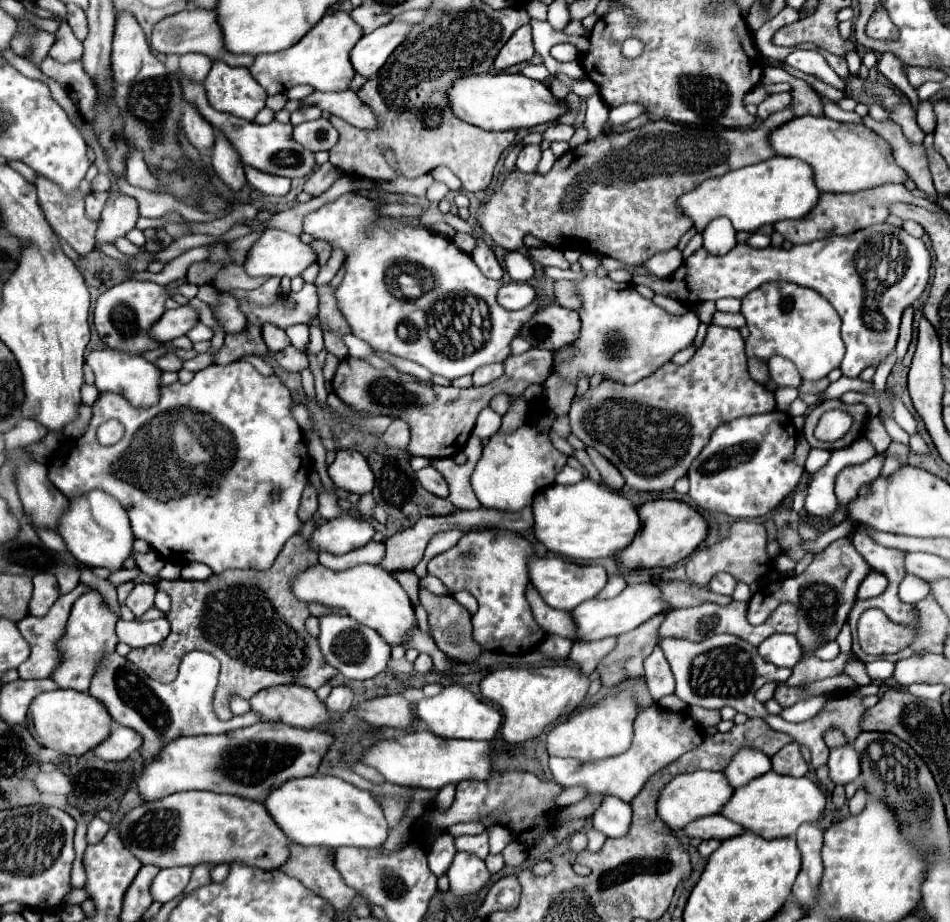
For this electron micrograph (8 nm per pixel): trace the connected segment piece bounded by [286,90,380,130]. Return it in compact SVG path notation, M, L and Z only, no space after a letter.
M344 90L344 92L314 92L310 96L306 96L304 100L288 100L286 102L286 110L294 112L300 106L318 106L320 110L326 110L334 116L340 116L342 120L350 122L356 128L364 128L364 130L372 130L378 128L378 118L372 112L370 106L366 106L364 102L360 102L358 94L352 90Z

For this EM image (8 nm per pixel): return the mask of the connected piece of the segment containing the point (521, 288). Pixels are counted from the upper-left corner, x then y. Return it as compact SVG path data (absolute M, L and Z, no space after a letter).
M510 282L502 286L498 292L498 304L504 306L506 310L520 310L528 306L534 298L536 290L528 282Z

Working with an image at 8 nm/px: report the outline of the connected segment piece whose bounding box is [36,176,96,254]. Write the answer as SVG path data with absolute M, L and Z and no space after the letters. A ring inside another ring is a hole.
M38 176L36 180L36 188L38 204L56 236L64 238L78 254L92 252L96 224L90 222L84 214L86 194L82 190L78 190L76 194L64 194L54 182L42 176Z

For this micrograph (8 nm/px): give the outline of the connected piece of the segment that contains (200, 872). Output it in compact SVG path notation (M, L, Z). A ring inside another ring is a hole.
M200 864L196 868L192 868L192 878L188 882L188 886L184 888L184 896L188 896L190 892L194 892L200 886L206 886L210 882L210 866Z

